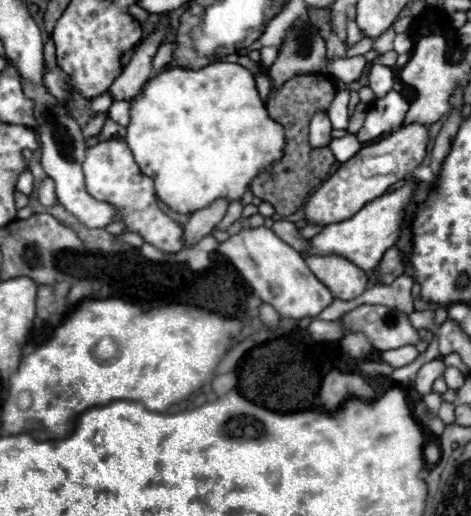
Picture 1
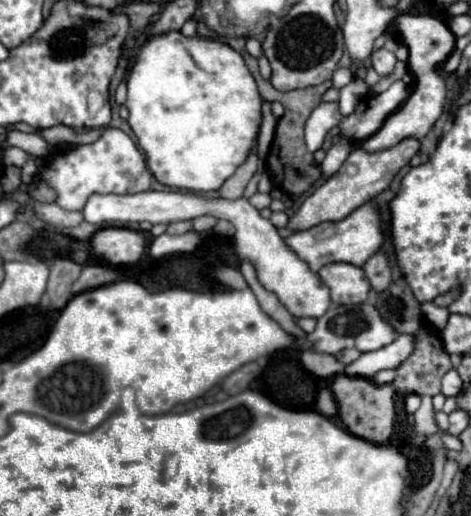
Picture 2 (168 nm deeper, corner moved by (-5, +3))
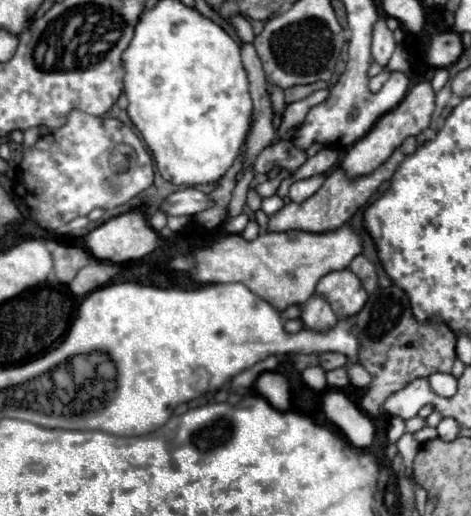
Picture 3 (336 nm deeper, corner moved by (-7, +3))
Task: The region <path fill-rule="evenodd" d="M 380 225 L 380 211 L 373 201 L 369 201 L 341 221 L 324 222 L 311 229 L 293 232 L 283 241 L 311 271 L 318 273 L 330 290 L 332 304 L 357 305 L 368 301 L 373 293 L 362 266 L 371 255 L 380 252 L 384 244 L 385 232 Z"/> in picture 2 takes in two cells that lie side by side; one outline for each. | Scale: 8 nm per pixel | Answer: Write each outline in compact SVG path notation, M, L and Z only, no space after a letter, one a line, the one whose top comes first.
M369 201L341 221L324 222L311 229L293 232L283 241L315 273L330 263L349 263L362 267L371 255L380 252L384 244L385 232L380 225L380 211L373 201Z
M330 263L318 271L319 278L330 290L332 304L357 305L368 301L373 293L362 269L349 263Z

